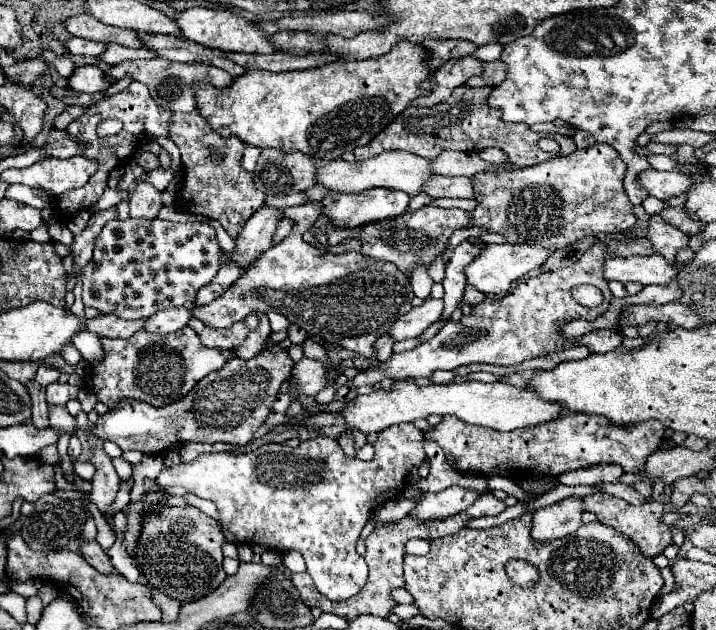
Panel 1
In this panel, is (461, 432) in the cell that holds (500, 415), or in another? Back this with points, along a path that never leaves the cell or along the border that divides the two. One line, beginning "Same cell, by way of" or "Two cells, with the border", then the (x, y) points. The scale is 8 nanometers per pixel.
Two cells, with the border (443, 418), (451, 415), (470, 425), (508, 432), (514, 429), (546, 424), (546, 421), (557, 420), (559, 416), (563, 415), (564, 411)

